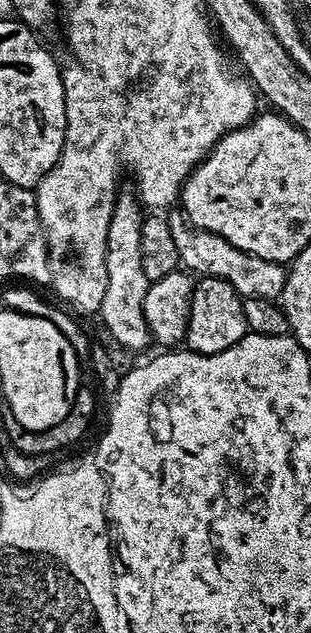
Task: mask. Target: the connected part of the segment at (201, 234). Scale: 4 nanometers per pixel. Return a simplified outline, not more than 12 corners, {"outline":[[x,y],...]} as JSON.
{"outline":[[165,218],[178,262],[198,277],[228,281],[243,299],[277,300],[283,264],[236,249],[191,227]]}

